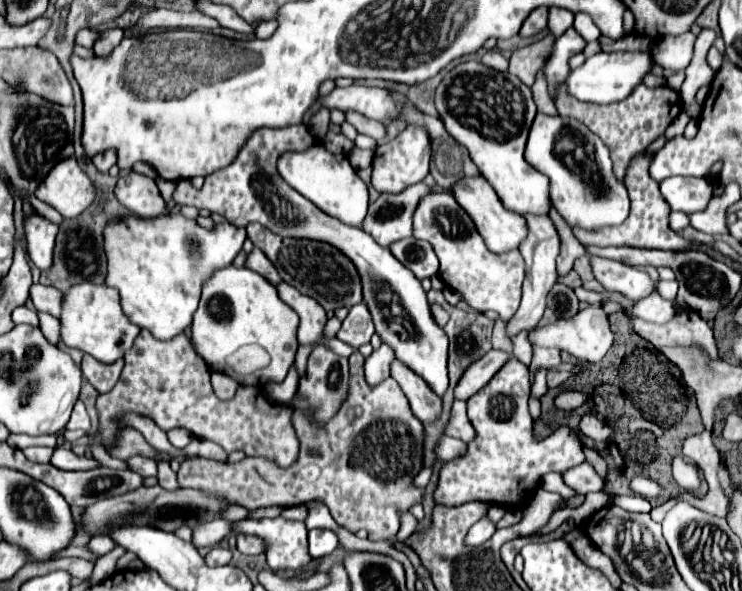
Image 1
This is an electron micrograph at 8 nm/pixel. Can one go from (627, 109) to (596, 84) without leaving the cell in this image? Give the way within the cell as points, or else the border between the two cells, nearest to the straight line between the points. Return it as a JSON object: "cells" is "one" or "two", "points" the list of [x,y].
{"cells":"two","points":[[564,84],[570,96],[575,97],[579,101],[596,104],[621,102],[631,94],[631,91],[637,85],[642,84]]}

